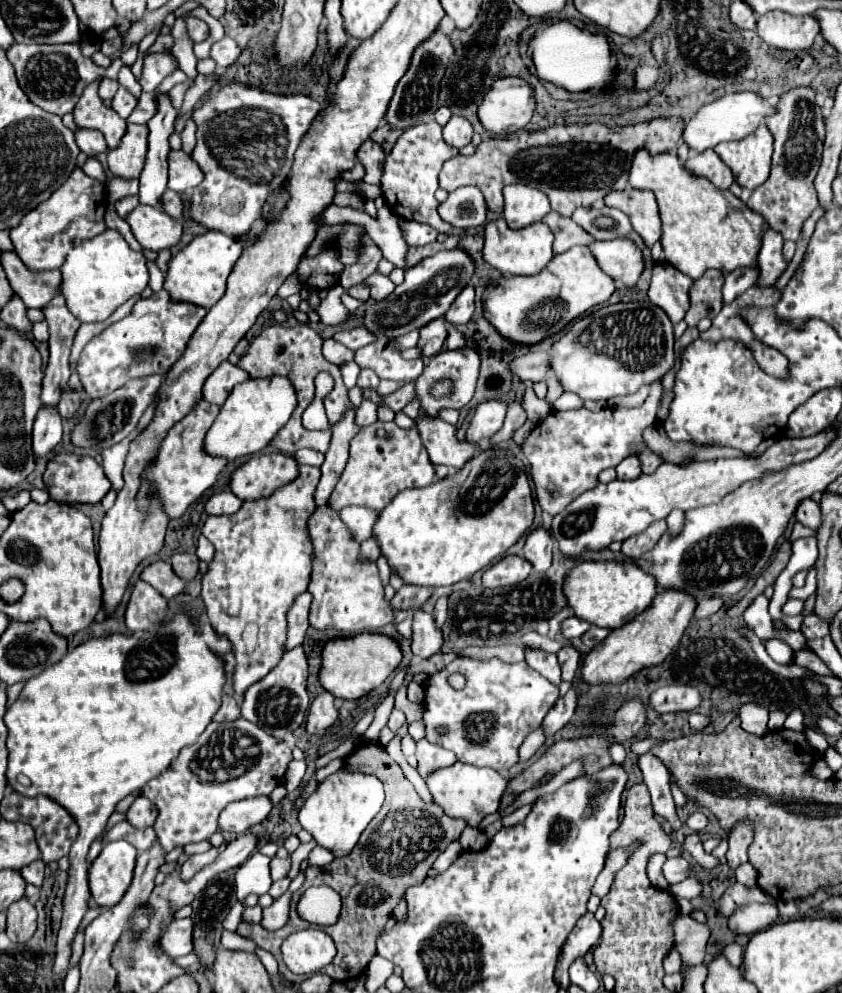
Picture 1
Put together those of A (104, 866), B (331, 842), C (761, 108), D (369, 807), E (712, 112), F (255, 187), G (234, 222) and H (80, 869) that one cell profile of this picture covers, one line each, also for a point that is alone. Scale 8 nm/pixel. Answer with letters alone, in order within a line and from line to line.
A
B D
C E
F G
H

